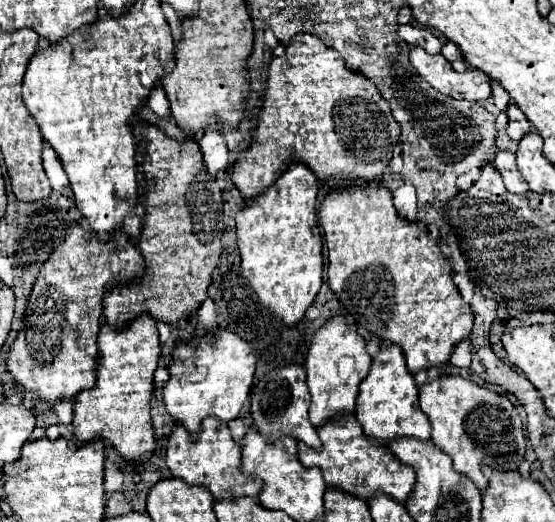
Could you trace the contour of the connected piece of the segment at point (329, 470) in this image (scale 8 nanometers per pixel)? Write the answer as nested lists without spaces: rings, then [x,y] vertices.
[[[341,416],[337,424],[329,424],[329,428],[317,428],[317,432],[323,442],[321,450],[309,450],[305,444],[299,442],[299,462],[303,466],[319,466],[329,488],[339,488],[365,502],[377,494],[387,494],[395,502],[407,504],[415,484],[413,468],[397,464],[397,458],[391,454],[391,450],[377,448],[377,444],[369,444],[355,416]]]

